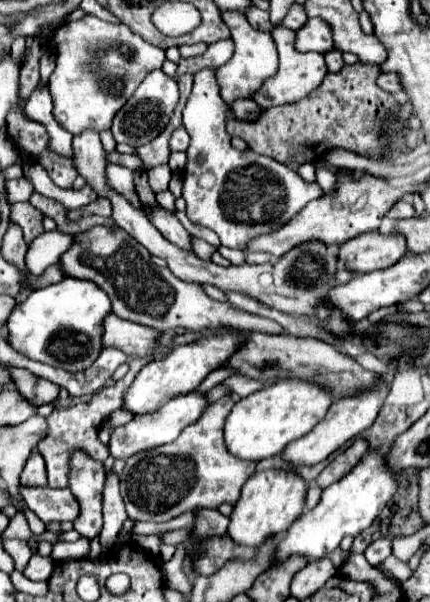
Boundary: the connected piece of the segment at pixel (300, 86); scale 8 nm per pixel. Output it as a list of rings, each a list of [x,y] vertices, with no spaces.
[[[277,26],[273,30],[273,40],[277,44],[277,52],[279,52],[279,72],[271,78],[265,80],[265,84],[259,88],[259,92],[255,92],[255,102],[263,108],[271,108],[271,106],[283,106],[283,104],[293,104],[301,98],[305,98],[315,86],[319,86],[327,74],[327,66],[323,60],[323,54],[319,52],[297,52],[295,50],[295,32],[285,28],[285,26]]]

